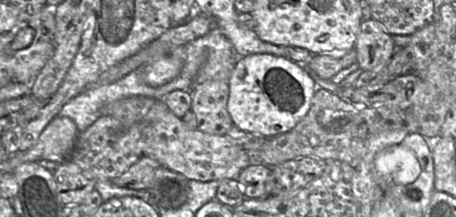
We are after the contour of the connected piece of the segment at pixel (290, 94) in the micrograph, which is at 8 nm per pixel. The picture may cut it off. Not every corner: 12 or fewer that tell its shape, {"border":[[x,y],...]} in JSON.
{"border":[[239,56],[227,111],[264,138],[294,128],[317,87],[306,66]]}

